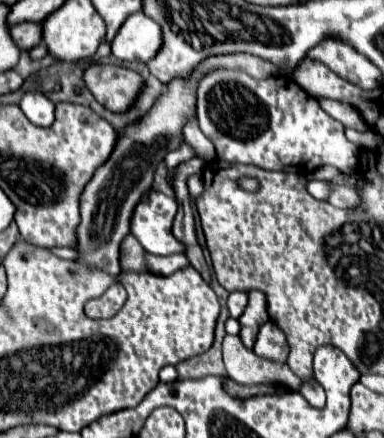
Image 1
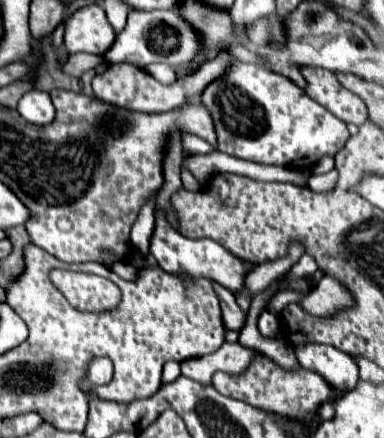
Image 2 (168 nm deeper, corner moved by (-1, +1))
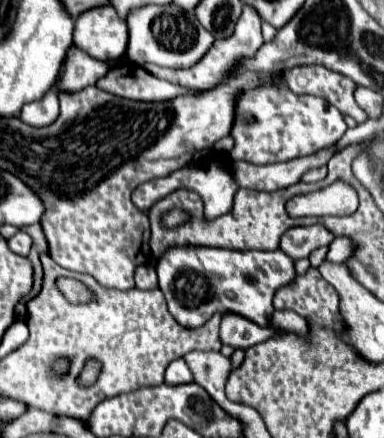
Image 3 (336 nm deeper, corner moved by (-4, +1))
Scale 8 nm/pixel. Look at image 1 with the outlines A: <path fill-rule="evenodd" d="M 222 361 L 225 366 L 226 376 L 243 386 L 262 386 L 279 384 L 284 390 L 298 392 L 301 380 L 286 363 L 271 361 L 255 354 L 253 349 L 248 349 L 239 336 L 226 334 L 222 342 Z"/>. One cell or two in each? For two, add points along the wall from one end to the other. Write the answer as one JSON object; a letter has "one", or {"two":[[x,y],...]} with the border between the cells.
{"A":"one"}

